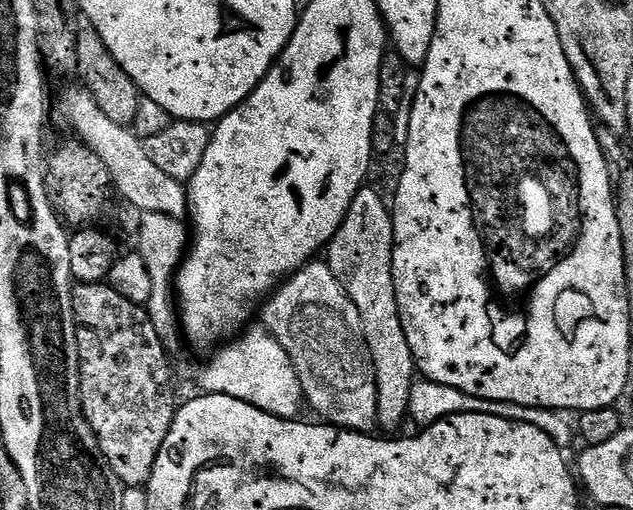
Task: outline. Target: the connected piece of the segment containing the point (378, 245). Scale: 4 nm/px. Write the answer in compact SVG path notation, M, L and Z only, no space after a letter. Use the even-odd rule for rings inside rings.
M364 186L353 198L345 222L341 222L337 234L325 249L325 262L342 282L353 306L357 306L357 314L361 314L365 342L375 367L380 429L399 428L403 419L408 419L411 386L417 376L415 359L401 326L397 294L393 290L394 245L395 221L388 201L386 204L371 186Z

